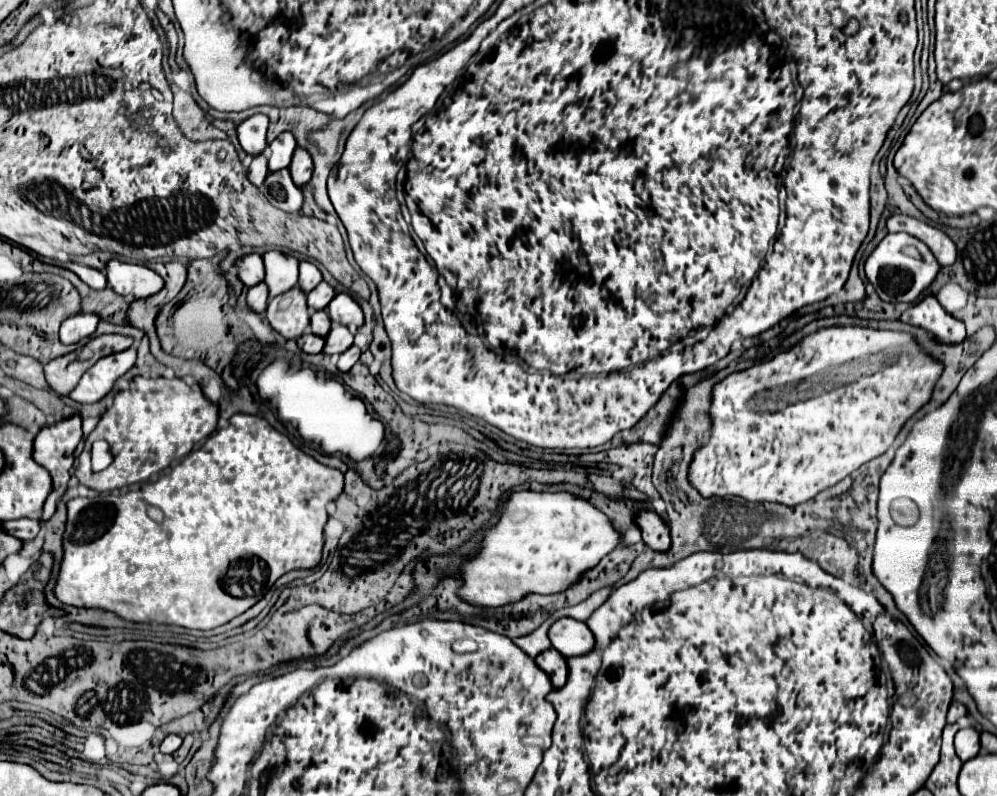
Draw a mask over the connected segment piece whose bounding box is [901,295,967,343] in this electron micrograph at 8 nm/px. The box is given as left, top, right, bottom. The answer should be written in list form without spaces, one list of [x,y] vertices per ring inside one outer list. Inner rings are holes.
[[[931,295],[925,297],[919,305],[909,307],[901,321],[913,327],[921,327],[927,333],[931,333],[935,339],[943,339],[943,343],[959,343],[959,339],[965,339],[965,325],[945,313],[945,309],[939,305],[939,301]]]

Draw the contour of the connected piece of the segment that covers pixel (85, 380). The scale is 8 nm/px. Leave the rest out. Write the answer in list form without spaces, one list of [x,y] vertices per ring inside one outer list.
[[[135,345],[129,347],[127,351],[107,355],[99,359],[77,383],[77,387],[69,393],[69,397],[77,403],[97,403],[101,401],[115,385],[119,377],[123,377],[137,359],[137,349]]]

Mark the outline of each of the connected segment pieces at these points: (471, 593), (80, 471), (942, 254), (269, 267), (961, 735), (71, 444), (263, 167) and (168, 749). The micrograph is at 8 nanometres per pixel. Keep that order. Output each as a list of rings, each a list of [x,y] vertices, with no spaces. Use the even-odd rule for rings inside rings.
[[[521,491],[513,493],[507,505],[503,507],[503,515],[495,527],[485,531],[485,543],[479,547],[477,555],[461,567],[461,575],[465,585],[459,595],[467,603],[475,603],[477,607],[501,607],[513,601],[519,601],[527,593],[557,593],[567,589],[585,569],[597,565],[607,553],[611,553],[621,541],[621,535],[613,529],[611,521],[595,509],[591,503],[569,495],[569,493],[533,493]]]
[[[135,377],[127,391],[117,393],[113,405],[101,415],[97,427],[85,439],[85,449],[75,465],[75,475],[79,477],[79,483],[95,491],[113,491],[141,483],[153,473],[169,467],[171,461],[183,459],[193,447],[205,441],[215,431],[217,417],[219,405],[209,401],[197,383],[187,385],[183,379]],[[97,439],[107,441],[113,451],[113,463],[101,473],[91,469],[89,459],[91,443]]]
[[[891,215],[887,219],[887,229],[889,229],[889,233],[897,233],[897,231],[909,233],[909,235],[921,239],[923,243],[927,243],[927,247],[935,253],[941,267],[947,267],[947,265],[955,263],[955,259],[957,259],[957,247],[951,241],[951,237],[947,237],[941,229],[927,225],[925,221],[919,221],[909,215]]]
[[[267,251],[263,255],[265,263],[265,283],[269,287],[269,297],[277,297],[297,285],[297,259],[281,251]]]
[[[973,727],[959,729],[955,735],[955,751],[961,761],[969,761],[979,753],[979,733]]]
[[[73,415],[73,417],[69,417],[69,419],[63,419],[63,421],[59,421],[59,423],[55,423],[55,425],[49,425],[49,427],[43,427],[41,431],[39,431],[39,435],[35,437],[35,449],[33,449],[33,459],[41,465],[41,467],[45,467],[47,471],[49,471],[49,475],[51,475],[51,479],[53,479],[53,491],[51,491],[51,495],[47,497],[47,501],[45,501],[45,507],[43,507],[43,515],[41,515],[41,519],[45,521],[45,519],[49,519],[53,513],[55,513],[55,505],[57,505],[57,501],[65,495],[65,491],[67,491],[67,483],[69,483],[69,471],[71,471],[71,467],[73,467],[73,453],[75,453],[75,447],[77,447],[77,443],[83,439],[83,431],[81,431],[81,417],[79,415]]]
[[[261,153],[261,155],[253,157],[253,161],[251,161],[249,169],[247,169],[249,181],[251,181],[255,187],[261,187],[263,181],[265,181],[265,177],[267,177],[267,173],[269,173],[269,171],[267,171],[267,155]]]
[[[167,735],[161,743],[161,753],[175,753],[183,743],[183,737],[179,735]]]

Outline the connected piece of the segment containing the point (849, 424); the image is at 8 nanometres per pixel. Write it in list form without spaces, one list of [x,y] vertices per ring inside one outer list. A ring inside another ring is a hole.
[[[827,327],[807,335],[799,345],[775,355],[771,361],[731,373],[715,385],[711,439],[695,453],[689,481],[703,497],[739,495],[747,501],[777,501],[785,505],[809,501],[819,491],[839,483],[863,463],[875,459],[875,455],[883,455],[903,423],[929,401],[931,387],[941,369],[941,363],[927,357],[909,333],[867,327]],[[771,389],[779,389],[779,401],[781,397],[785,399],[783,409],[775,413],[753,411],[749,407],[751,399]]]

